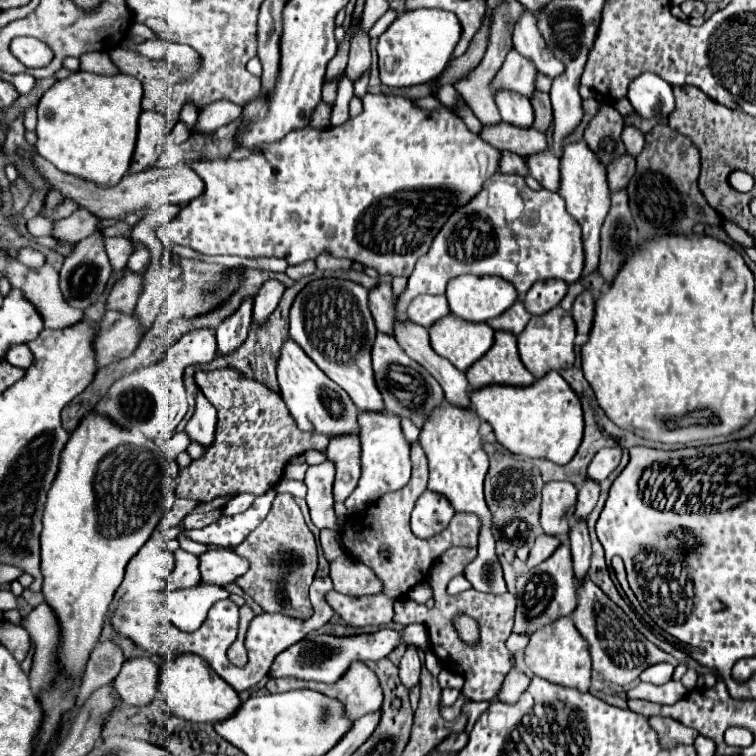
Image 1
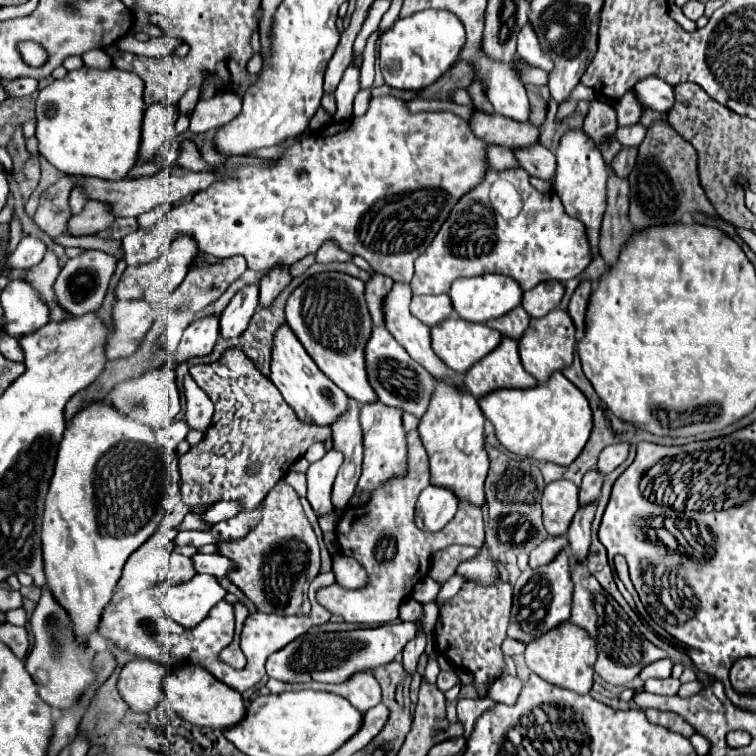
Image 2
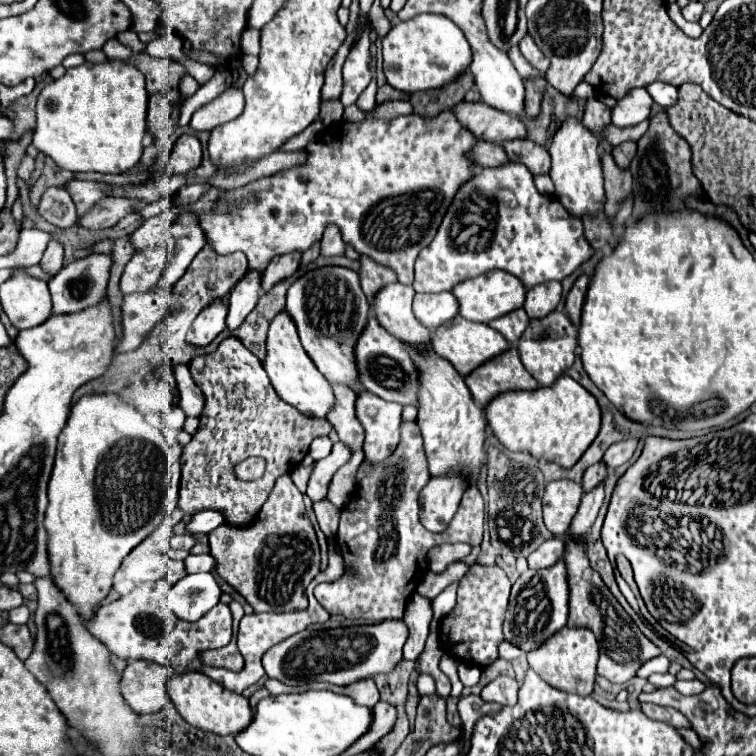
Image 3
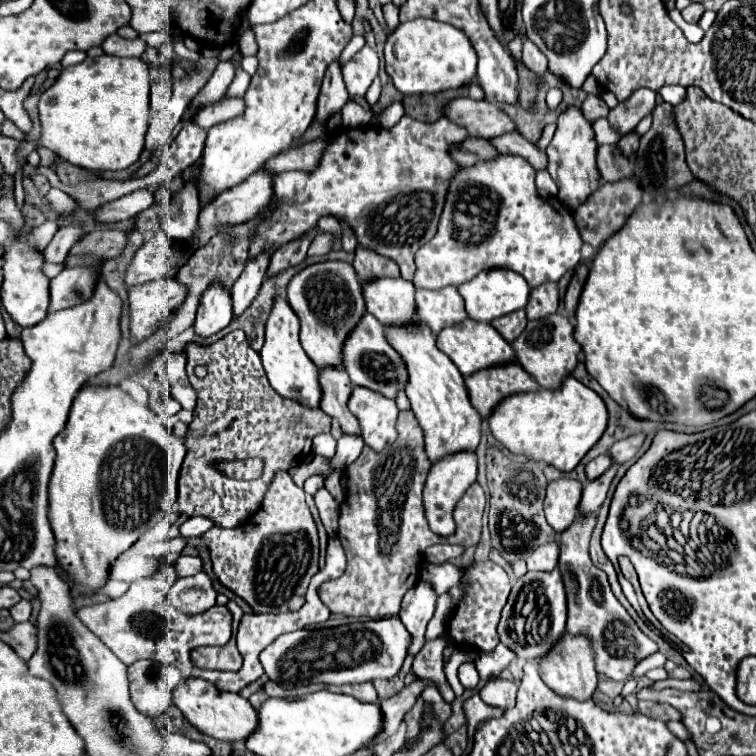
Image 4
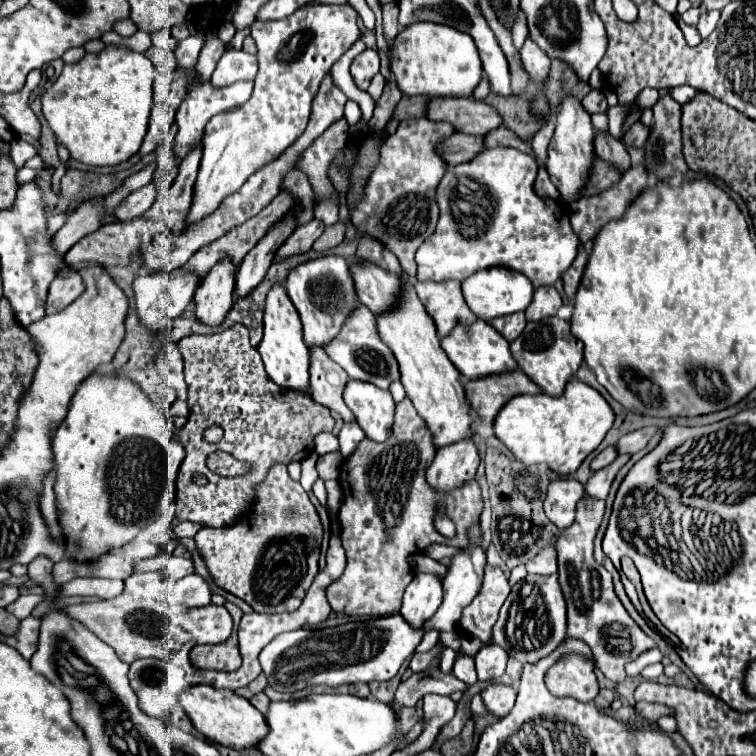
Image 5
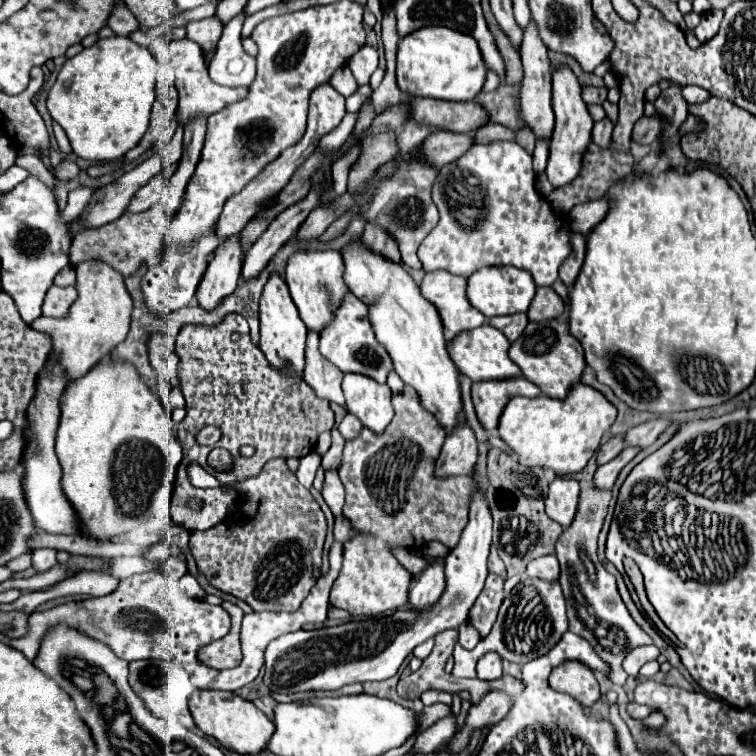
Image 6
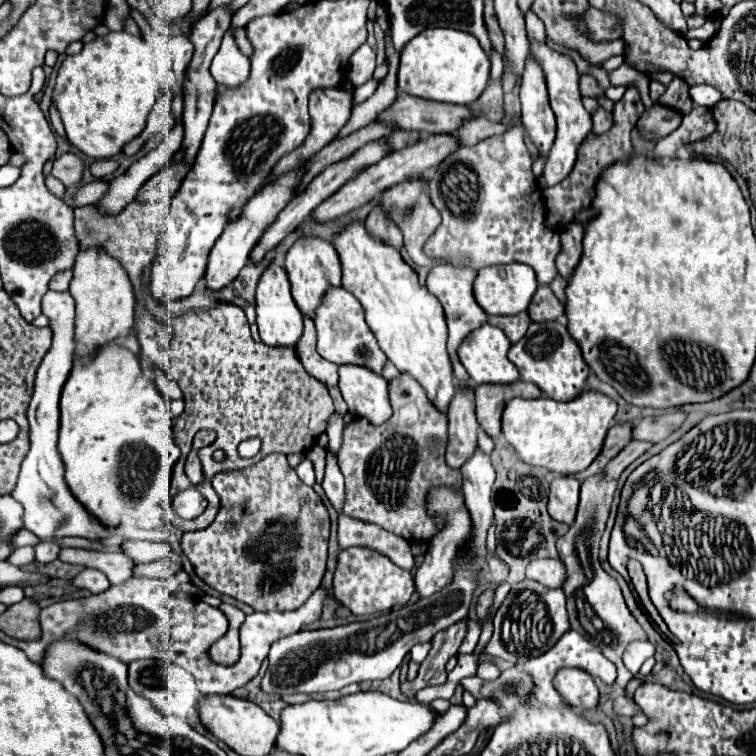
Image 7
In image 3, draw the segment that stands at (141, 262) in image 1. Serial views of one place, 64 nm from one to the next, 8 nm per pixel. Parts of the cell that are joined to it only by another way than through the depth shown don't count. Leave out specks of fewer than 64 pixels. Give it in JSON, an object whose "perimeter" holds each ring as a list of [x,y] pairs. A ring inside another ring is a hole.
{"perimeter":[[[444,110],[434,118],[424,118],[418,114],[396,116],[392,120],[366,116],[358,122],[338,122],[330,128],[324,128],[316,140],[306,146],[306,162],[280,170],[272,176],[258,178],[248,182],[242,188],[234,190],[206,190],[200,200],[192,204],[174,204],[164,214],[146,220],[130,236],[130,244],[136,252],[156,246],[168,236],[170,226],[184,212],[196,214],[200,228],[206,236],[206,244],[214,248],[216,254],[226,256],[232,252],[244,252],[248,258],[248,268],[264,272],[272,258],[292,252],[306,252],[310,246],[322,240],[326,226],[338,226],[344,244],[350,244],[358,254],[364,254],[384,268],[392,268],[398,276],[398,282],[412,284],[414,280],[414,260],[418,252],[432,242],[456,188],[464,180],[470,180],[476,174],[476,166],[470,160],[468,152],[476,146],[478,138],[464,128],[452,110]],[[190,134],[180,136],[174,146],[174,152],[170,156],[170,162],[168,162],[170,170],[172,172],[186,172],[186,170],[198,168],[203,155],[203,152],[200,151],[200,145],[201,143],[196,136],[190,136]]]}

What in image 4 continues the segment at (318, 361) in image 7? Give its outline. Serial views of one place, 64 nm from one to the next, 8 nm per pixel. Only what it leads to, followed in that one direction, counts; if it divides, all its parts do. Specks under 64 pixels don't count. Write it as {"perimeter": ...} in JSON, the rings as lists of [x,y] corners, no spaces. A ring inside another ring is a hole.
{"perimeter":[[[320,370],[320,386],[324,390],[322,410],[340,422],[344,434],[360,434],[356,416],[348,410],[348,396],[352,394],[352,382],[344,370]]]}

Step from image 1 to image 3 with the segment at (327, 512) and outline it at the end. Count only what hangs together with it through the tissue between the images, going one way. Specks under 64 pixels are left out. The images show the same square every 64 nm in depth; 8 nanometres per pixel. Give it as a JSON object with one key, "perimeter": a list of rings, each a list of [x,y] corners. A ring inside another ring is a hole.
{"perimeter":[[[338,441],[333,446],[333,458],[322,458],[322,460],[314,462],[314,470],[310,474],[308,492],[306,492],[312,502],[320,502],[326,498],[328,484],[330,484],[334,472],[342,466],[342,462],[346,464],[348,460],[350,460],[348,446]]]}

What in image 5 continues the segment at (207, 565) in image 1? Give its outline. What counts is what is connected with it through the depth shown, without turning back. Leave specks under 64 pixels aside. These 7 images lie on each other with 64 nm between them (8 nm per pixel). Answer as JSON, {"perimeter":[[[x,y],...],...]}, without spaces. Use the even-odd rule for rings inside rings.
{"perimeter":[[[170,556],[170,562],[168,562],[166,568],[168,568],[170,576],[174,580],[178,580],[178,578],[184,578],[184,576],[188,576],[188,574],[194,572],[194,562],[192,562],[192,558],[176,558],[176,556]]]}

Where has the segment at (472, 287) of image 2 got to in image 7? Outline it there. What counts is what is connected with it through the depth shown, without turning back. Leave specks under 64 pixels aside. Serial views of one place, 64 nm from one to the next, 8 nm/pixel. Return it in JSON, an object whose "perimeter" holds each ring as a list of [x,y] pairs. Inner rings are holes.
{"perimeter":[[[524,264],[486,266],[486,268],[478,270],[476,280],[474,280],[476,302],[480,304],[480,308],[484,308],[484,312],[488,316],[494,316],[494,314],[520,314],[520,312],[524,312],[528,308],[536,288],[538,288],[536,274],[534,274],[534,270],[530,266],[524,266]]]}

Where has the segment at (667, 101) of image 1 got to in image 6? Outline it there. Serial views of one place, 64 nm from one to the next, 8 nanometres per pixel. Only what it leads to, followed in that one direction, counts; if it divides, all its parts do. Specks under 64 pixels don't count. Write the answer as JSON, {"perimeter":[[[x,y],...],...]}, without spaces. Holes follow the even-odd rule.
{"perimeter":[[[684,86],[684,88],[682,88],[682,96],[684,96],[684,100],[686,100],[688,104],[704,102],[704,100],[710,98],[708,90],[704,90],[704,88],[696,88],[696,86]]]}

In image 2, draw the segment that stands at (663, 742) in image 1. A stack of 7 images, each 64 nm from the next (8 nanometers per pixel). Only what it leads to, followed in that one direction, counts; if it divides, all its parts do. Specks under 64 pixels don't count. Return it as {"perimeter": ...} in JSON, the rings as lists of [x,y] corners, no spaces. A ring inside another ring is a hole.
{"perimeter":[[[646,710],[646,718],[652,722],[652,724],[658,724],[658,726],[664,726],[672,732],[678,732],[680,736],[684,738],[690,738],[694,734],[694,728],[690,724],[686,724],[678,714],[672,714],[672,712],[660,712],[660,710]]]}

